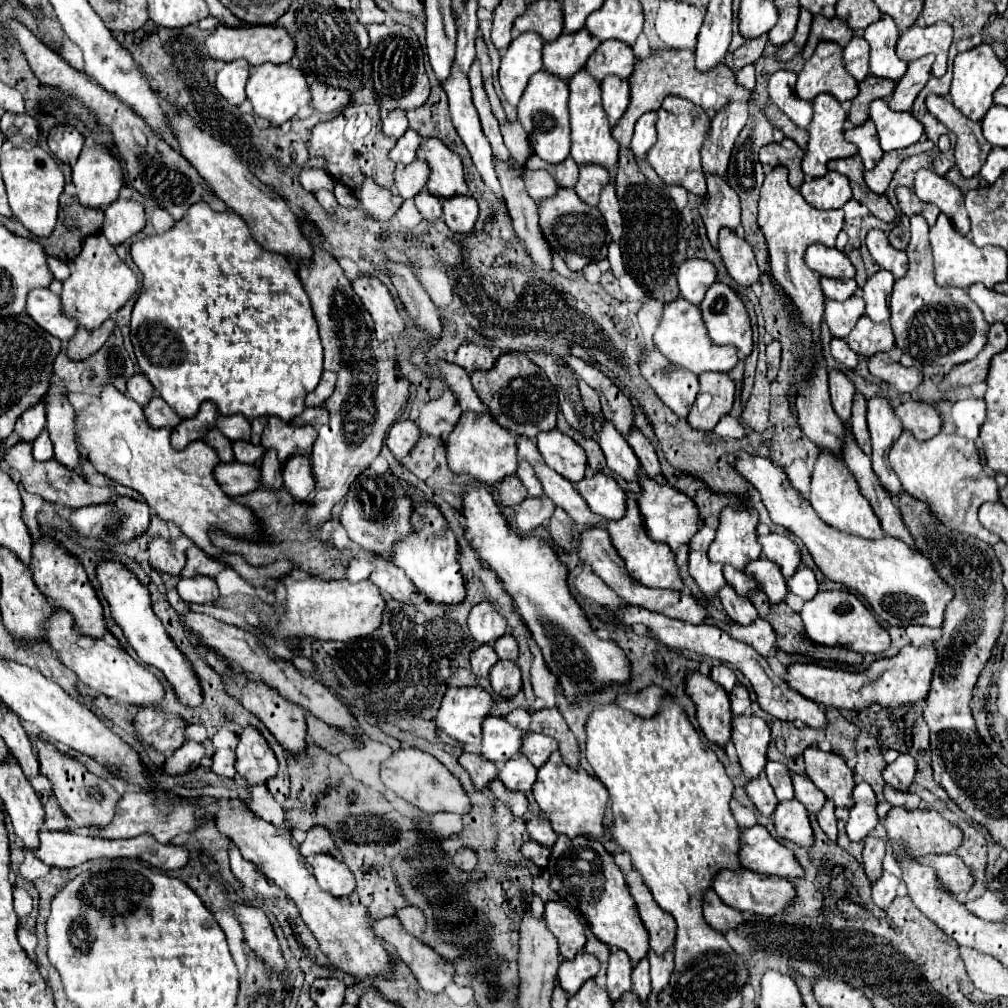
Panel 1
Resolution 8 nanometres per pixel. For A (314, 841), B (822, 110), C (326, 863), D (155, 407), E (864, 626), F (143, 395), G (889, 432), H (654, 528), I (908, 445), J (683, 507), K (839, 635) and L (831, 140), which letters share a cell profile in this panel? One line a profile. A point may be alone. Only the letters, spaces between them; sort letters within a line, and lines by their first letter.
A
B L
C
D
E K
F
G
H J
I

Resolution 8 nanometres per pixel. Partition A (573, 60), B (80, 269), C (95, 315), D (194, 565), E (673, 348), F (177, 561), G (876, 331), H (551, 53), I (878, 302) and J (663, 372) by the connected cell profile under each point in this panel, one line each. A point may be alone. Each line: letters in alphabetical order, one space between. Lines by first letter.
A H
B C
D
E
F
G
I
J

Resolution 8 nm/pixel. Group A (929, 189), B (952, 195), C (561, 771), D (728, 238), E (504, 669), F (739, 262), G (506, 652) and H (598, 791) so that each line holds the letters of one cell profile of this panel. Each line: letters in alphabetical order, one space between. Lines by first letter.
A B
C H
D F
E
G

